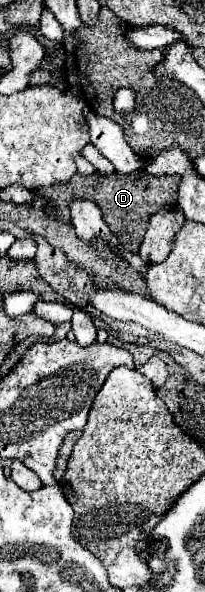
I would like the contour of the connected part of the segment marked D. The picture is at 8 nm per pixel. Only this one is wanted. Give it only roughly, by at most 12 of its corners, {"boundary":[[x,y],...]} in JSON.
{"boundary":[[74,174],[40,188],[72,224],[92,200],[124,248],[138,252],[148,218],[176,206],[178,176]]}

